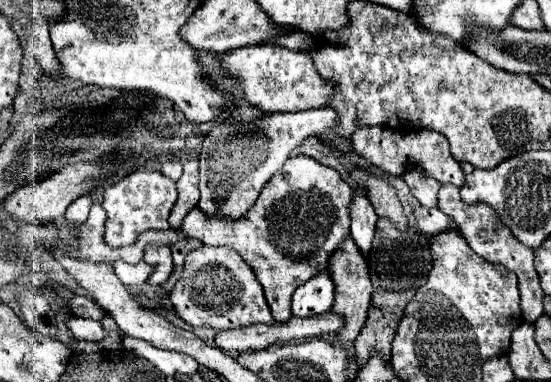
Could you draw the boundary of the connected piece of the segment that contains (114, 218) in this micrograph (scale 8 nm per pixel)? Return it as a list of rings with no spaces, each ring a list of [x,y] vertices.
[[[134,170],[124,180],[120,180],[114,186],[108,186],[104,190],[104,202],[102,208],[106,210],[106,230],[104,230],[104,242],[118,248],[134,244],[138,234],[150,228],[168,230],[168,216],[178,200],[176,182],[164,176],[158,170]]]

